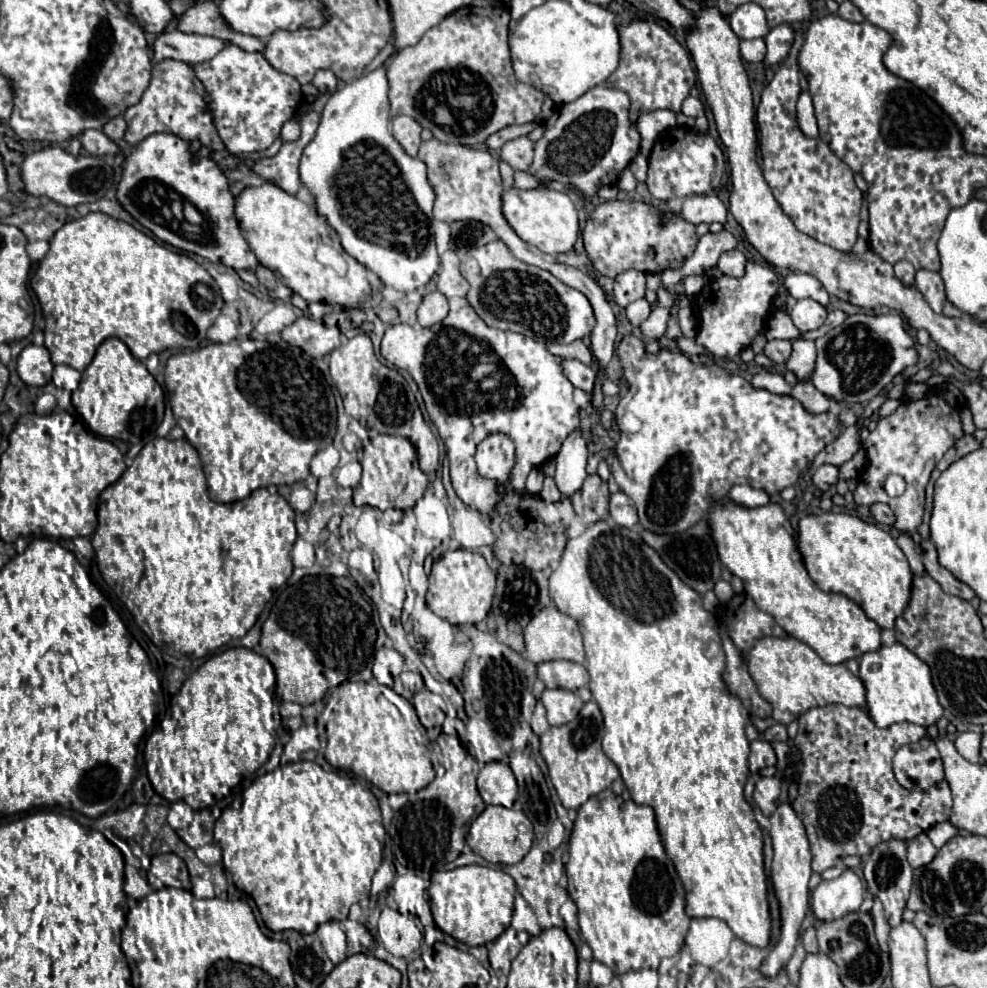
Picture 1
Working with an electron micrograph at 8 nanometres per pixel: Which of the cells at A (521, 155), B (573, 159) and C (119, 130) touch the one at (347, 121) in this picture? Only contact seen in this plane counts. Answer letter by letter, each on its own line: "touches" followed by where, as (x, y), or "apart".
A: apart
B: apart
C: apart

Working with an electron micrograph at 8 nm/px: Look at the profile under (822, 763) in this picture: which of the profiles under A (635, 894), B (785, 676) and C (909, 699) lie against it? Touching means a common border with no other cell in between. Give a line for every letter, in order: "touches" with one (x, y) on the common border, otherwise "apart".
A: apart
B: touches (827, 704)
C: touches (892, 723)

